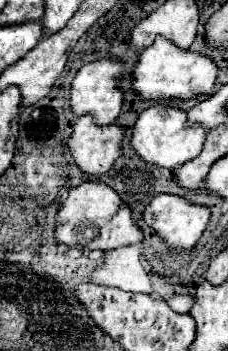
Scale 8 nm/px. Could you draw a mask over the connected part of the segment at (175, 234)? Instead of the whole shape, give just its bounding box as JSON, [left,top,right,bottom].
[143,194,209,254]

